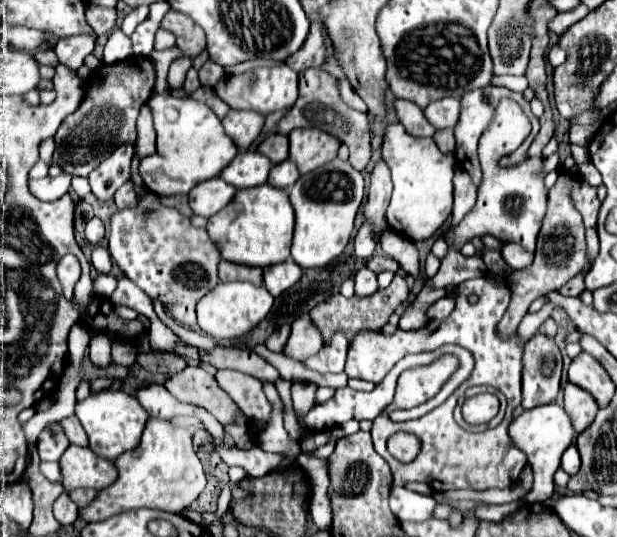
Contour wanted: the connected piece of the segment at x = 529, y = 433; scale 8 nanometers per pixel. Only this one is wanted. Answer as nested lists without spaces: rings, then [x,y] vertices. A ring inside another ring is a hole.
[[[548,403],[548,405],[540,405],[536,409],[528,409],[524,411],[520,417],[516,417],[510,423],[510,437],[516,443],[516,447],[520,447],[526,457],[528,463],[534,469],[534,485],[530,489],[530,493],[524,497],[528,503],[546,503],[552,495],[554,495],[554,483],[552,483],[552,475],[556,473],[556,469],[560,467],[560,457],[562,453],[570,447],[570,443],[576,437],[574,425],[570,415],[566,413],[564,407],[560,407],[558,403]]]

